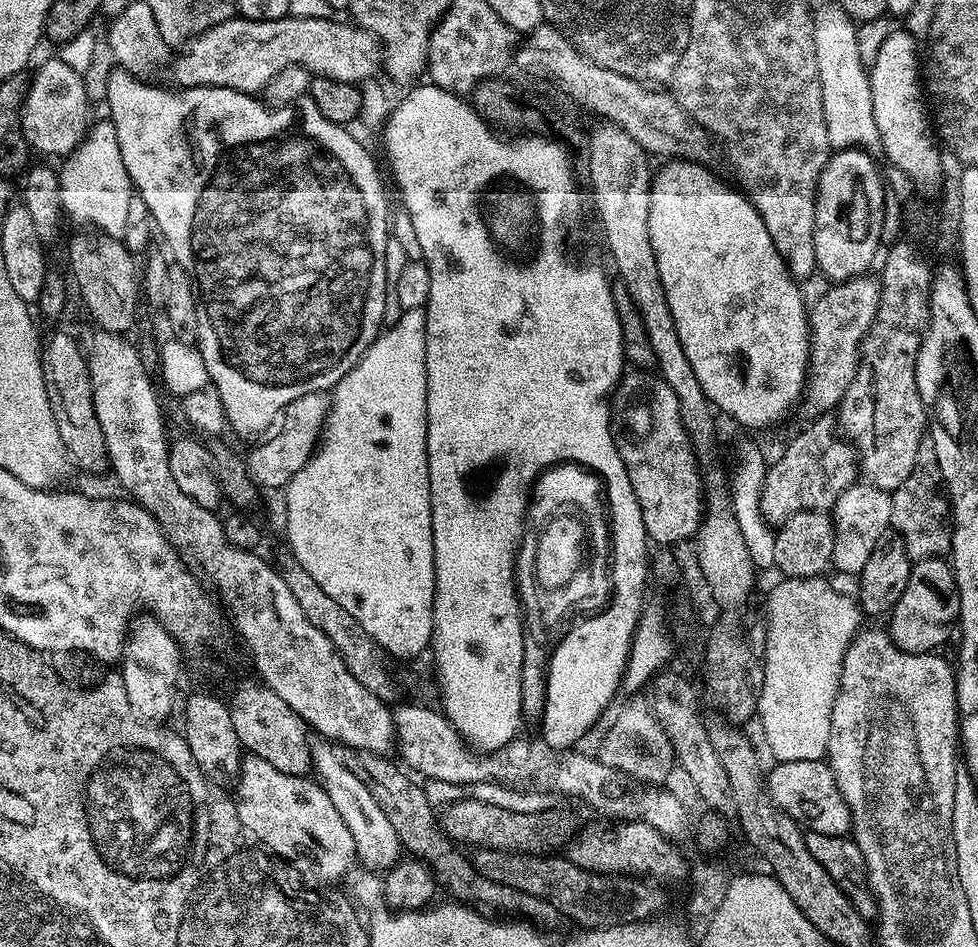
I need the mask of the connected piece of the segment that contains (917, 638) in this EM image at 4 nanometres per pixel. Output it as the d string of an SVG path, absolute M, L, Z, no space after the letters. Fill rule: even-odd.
M944 558L917 560L912 565L906 590L902 590L902 598L887 613L886 631L894 646L906 650L906 654L935 653L951 636L953 639L959 619L960 592L956 589L951 563Z

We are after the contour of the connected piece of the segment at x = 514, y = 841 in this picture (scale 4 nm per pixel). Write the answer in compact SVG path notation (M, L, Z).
M456 800L445 810L444 816L442 812L442 827L445 834L452 837L453 841L460 846L476 844L477 849L522 852L525 856L534 856L551 853L556 848L563 849L566 841L577 831L578 824L575 824L568 812L552 812L549 816L535 816L532 812L511 812L500 804L487 804L484 800Z

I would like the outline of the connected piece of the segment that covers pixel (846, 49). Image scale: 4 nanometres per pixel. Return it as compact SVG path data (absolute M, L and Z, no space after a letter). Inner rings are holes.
M824 8L816 16L816 28L811 29L814 50L818 58L818 74L822 82L822 110L826 114L826 134L829 149L860 148L876 154L881 151L878 126L874 122L872 87L868 81L866 60L860 57L857 25L839 8Z

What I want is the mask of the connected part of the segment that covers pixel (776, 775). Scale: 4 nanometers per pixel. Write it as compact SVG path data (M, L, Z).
M823 760L782 761L772 764L772 773L766 776L766 791L771 796L774 806L781 808L786 815L808 832L817 832L827 836L848 836L852 831L852 815L846 806L846 798L834 782L832 768Z

